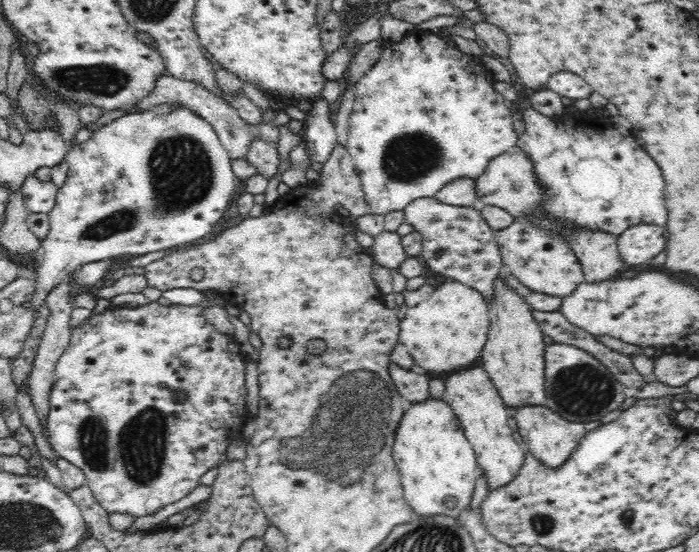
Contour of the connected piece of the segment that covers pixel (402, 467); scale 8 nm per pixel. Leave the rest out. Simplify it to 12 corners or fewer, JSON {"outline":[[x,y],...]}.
{"outline":[[447,403],[410,404],[391,449],[416,518],[471,506],[476,455]]}

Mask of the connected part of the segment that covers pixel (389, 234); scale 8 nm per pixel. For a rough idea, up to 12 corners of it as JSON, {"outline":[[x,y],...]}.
{"outline":[[383,231],[368,250],[376,264],[398,269],[407,257],[396,231]]}

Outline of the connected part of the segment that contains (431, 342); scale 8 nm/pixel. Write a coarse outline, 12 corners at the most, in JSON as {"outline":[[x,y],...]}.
{"outline":[[448,280],[404,310],[397,343],[440,374],[471,366],[489,302]]}

